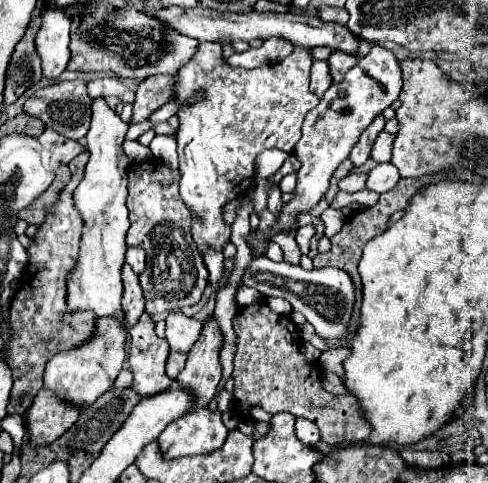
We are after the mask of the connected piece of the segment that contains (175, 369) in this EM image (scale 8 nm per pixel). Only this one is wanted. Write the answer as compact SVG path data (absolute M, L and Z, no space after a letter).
M170 353L170 357L168 357L168 377L176 379L180 375L180 371L184 369L184 365L186 365L186 355Z

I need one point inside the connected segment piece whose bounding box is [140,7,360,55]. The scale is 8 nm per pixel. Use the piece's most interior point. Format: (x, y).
(206, 26)

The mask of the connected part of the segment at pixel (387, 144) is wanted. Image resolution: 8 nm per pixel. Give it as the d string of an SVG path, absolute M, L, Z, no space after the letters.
M382 131L382 133L376 137L374 145L372 145L372 153L370 153L370 157L372 157L376 163L386 163L386 161L390 161L392 141L394 141L394 135Z

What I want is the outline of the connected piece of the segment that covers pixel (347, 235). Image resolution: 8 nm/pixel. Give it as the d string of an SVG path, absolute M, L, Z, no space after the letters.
M426 175L426 177L418 177L418 179L400 179L394 189L390 189L390 191L386 191L386 193L380 195L380 199L378 199L376 205L366 207L366 209L362 209L362 211L358 211L358 213L354 213L354 215L350 215L350 217L346 219L342 231L340 231L336 237L330 239L332 249L330 249L328 253L318 253L318 255L314 257L314 267L316 267L316 269L320 269L320 267L340 267L340 269L348 271L350 277L352 277L352 281L354 281L354 285L356 285L356 293L358 293L358 291L362 293L362 281L360 281L360 273L358 273L358 261L360 261L360 257L362 257L362 247L364 247L372 237L376 237L376 235L380 235L380 233L386 231L390 215L396 213L396 211L402 211L402 209L408 205L410 197L412 197L424 183L432 183L432 181L438 181L438 179L440 179L440 177L428 177L428 175Z

